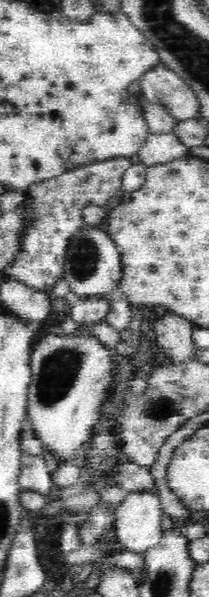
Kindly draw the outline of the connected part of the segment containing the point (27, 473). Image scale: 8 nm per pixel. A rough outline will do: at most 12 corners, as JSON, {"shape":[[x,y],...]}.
{"shape":[[20,455],[18,483],[45,497],[54,482],[43,455]]}

